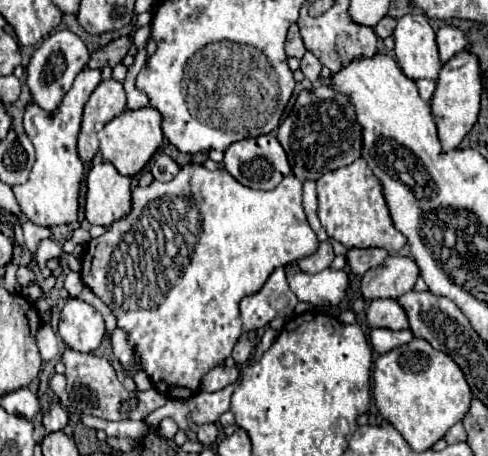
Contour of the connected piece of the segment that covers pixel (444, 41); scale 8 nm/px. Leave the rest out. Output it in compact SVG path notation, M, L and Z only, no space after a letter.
M442 26L436 32L436 42L438 42L442 62L448 62L454 54L466 48L466 32L456 26Z

